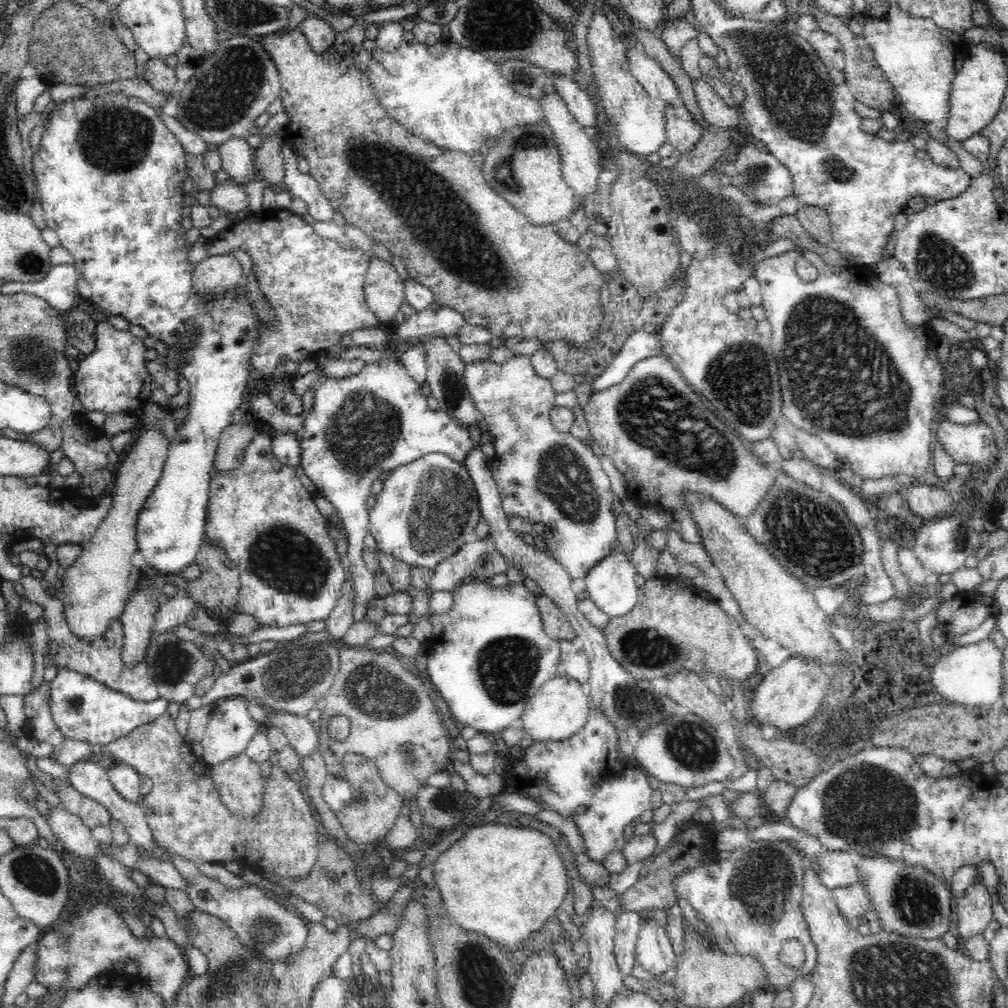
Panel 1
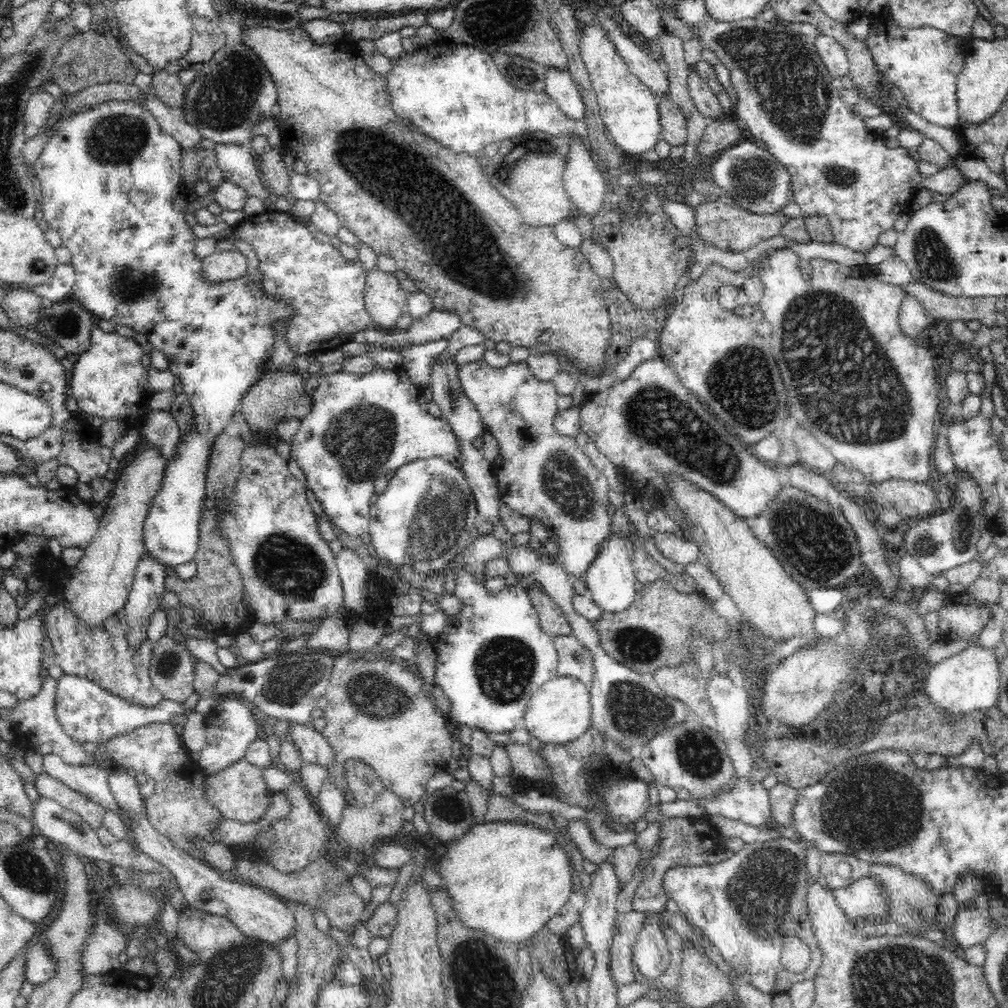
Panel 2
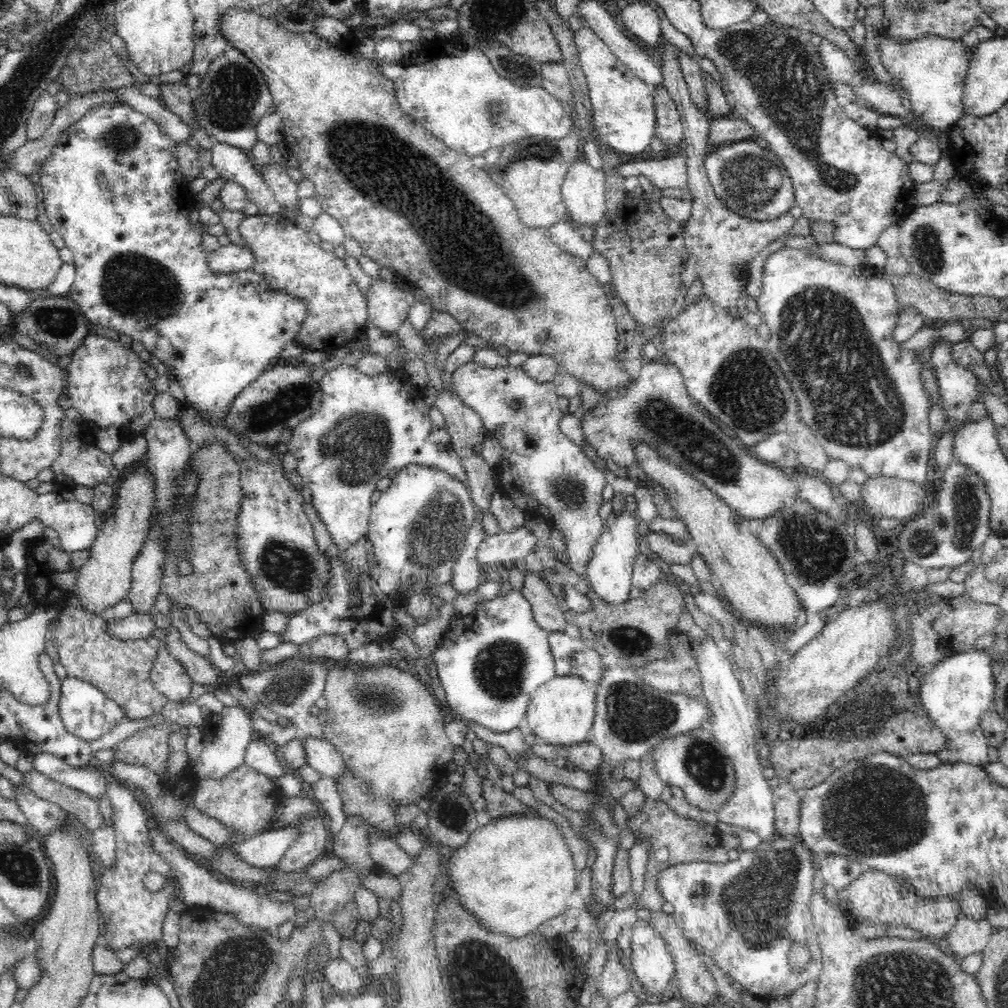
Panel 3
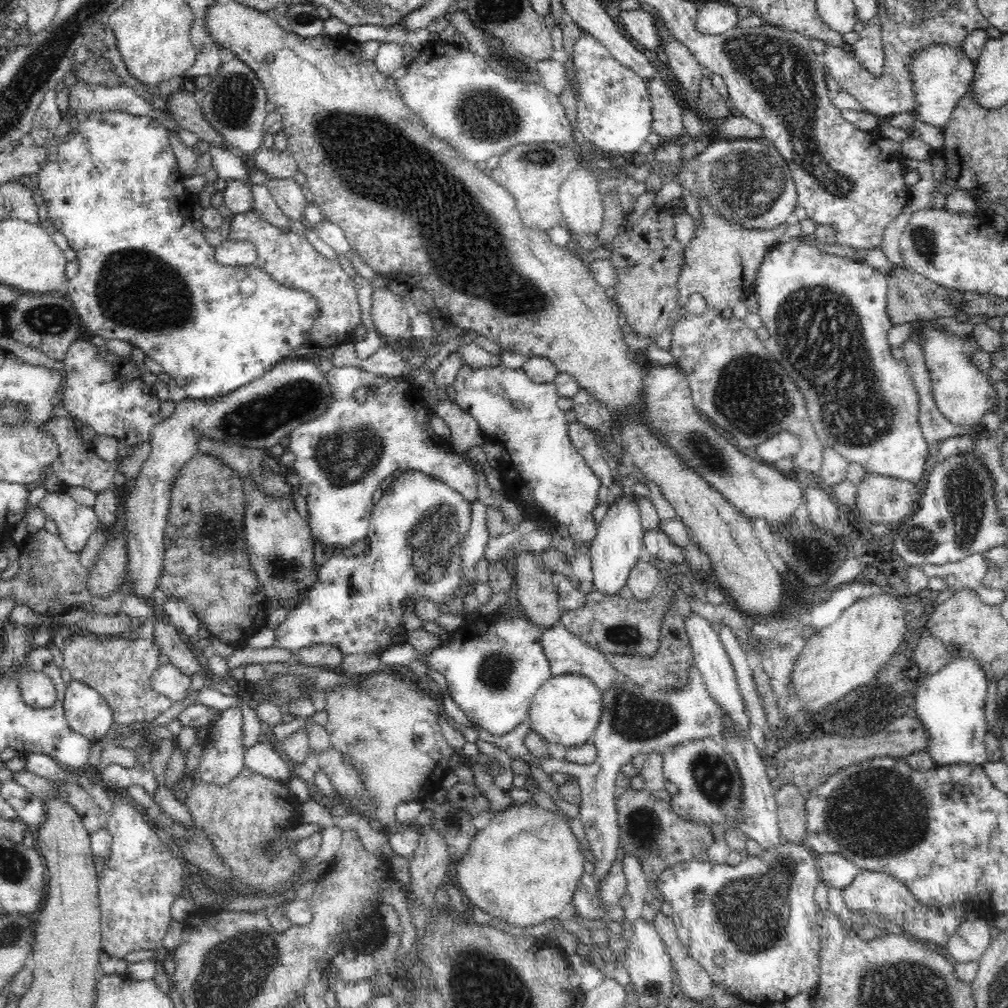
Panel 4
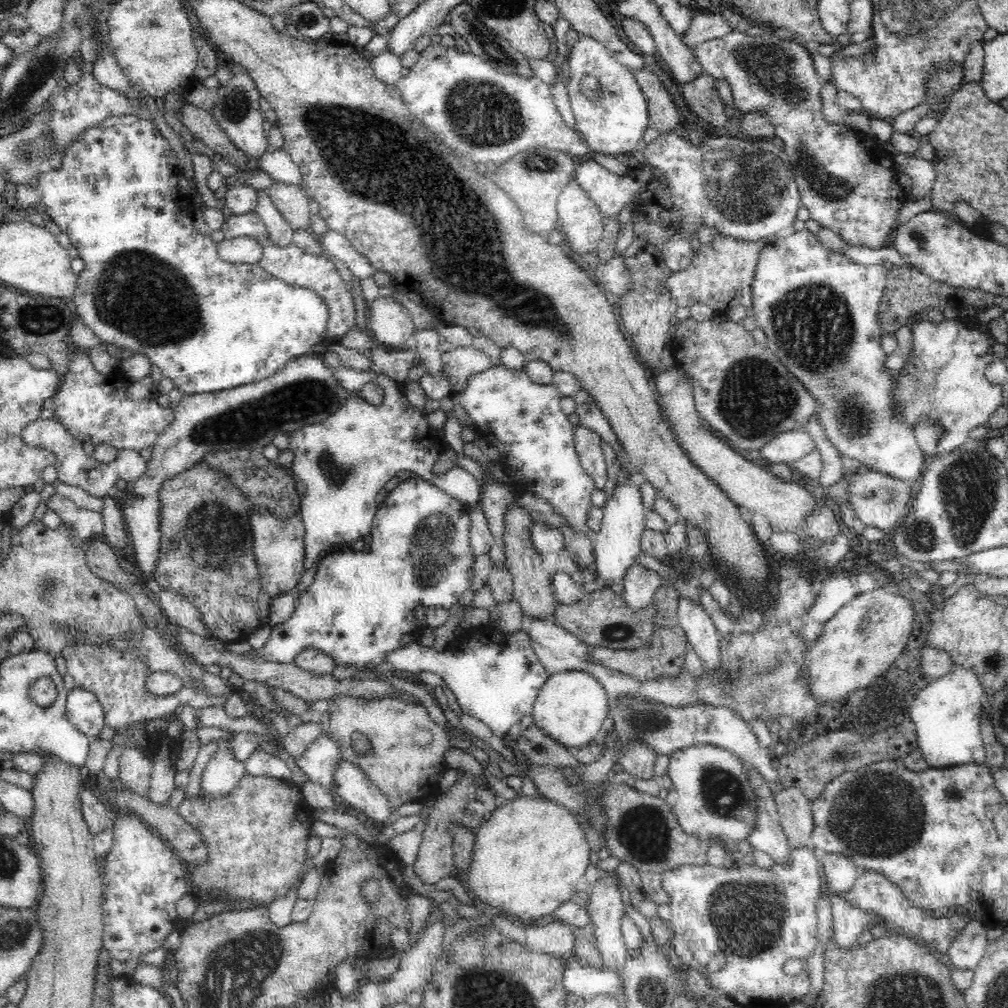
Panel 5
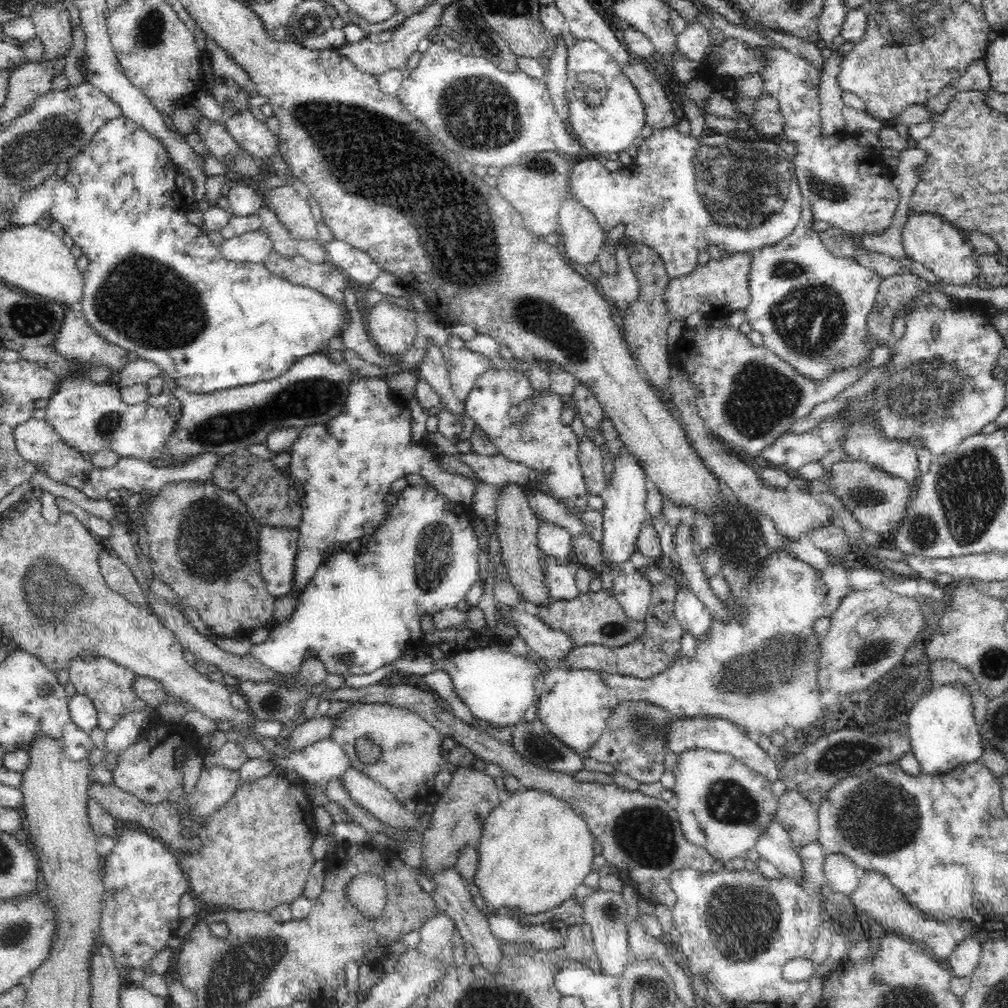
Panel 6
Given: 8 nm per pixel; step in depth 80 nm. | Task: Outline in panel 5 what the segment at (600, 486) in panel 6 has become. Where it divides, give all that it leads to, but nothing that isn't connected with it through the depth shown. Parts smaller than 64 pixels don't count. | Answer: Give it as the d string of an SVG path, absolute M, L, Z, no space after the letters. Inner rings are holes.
M584 426L574 428L575 450L582 468L594 481L596 489L603 490L607 483L607 464L602 455L601 437Z

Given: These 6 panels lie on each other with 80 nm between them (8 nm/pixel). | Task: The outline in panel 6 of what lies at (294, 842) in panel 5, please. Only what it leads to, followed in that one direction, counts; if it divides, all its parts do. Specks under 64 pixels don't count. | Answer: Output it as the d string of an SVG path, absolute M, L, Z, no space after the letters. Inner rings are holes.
M269 774L264 778L258 778L254 782L244 782L244 784L238 787L238 790L234 793L234 796L230 798L224 806L220 806L212 816L208 816L204 820L204 824L198 825L197 835L200 837L202 846L198 854L186 854L186 856L180 855L173 851L179 858L179 864L184 874L190 882L190 892L194 898L200 900L202 904L206 906L214 906L214 908L233 908L236 911L253 911L253 912L266 912L270 913L273 909L276 909L279 905L292 905L293 902L302 898L302 892L308 881L310 872L317 859L312 855L312 846L314 843L314 836L318 834L317 828L313 817L314 806L310 802L310 797L304 790L304 784L302 782L293 782L287 779L286 776Z

